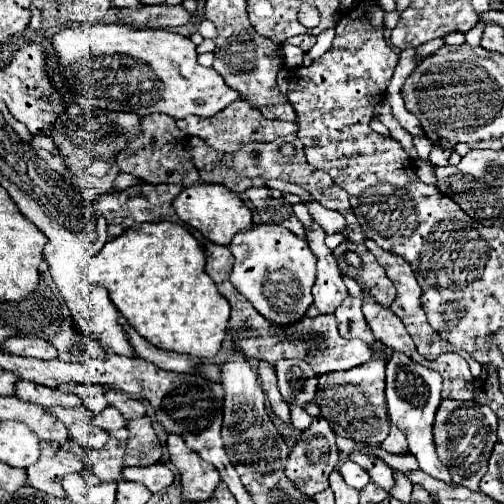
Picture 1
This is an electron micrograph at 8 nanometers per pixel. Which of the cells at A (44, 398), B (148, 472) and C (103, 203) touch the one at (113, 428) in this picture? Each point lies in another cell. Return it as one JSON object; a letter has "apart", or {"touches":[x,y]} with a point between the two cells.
{"A":"apart","B":"apart","C":"apart"}

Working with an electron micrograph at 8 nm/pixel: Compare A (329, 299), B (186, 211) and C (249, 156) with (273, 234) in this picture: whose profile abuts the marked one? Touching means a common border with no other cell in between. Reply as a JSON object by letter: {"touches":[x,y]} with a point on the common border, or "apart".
{"A":{"touches":[316,269]},"B":{"touches":[238,232]},"C":"apart"}

